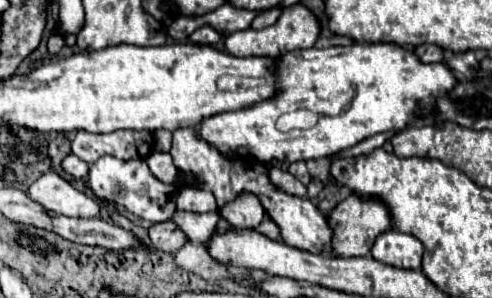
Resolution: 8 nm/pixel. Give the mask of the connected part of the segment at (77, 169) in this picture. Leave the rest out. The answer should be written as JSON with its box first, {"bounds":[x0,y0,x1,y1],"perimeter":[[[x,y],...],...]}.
{"bounds":[62,153,88,179],"perimeter":[[[72,153],[62,159],[62,169],[64,169],[64,173],[72,175],[74,179],[84,179],[86,173],[88,173],[88,165],[82,159],[78,159],[76,155],[72,155]]]}

